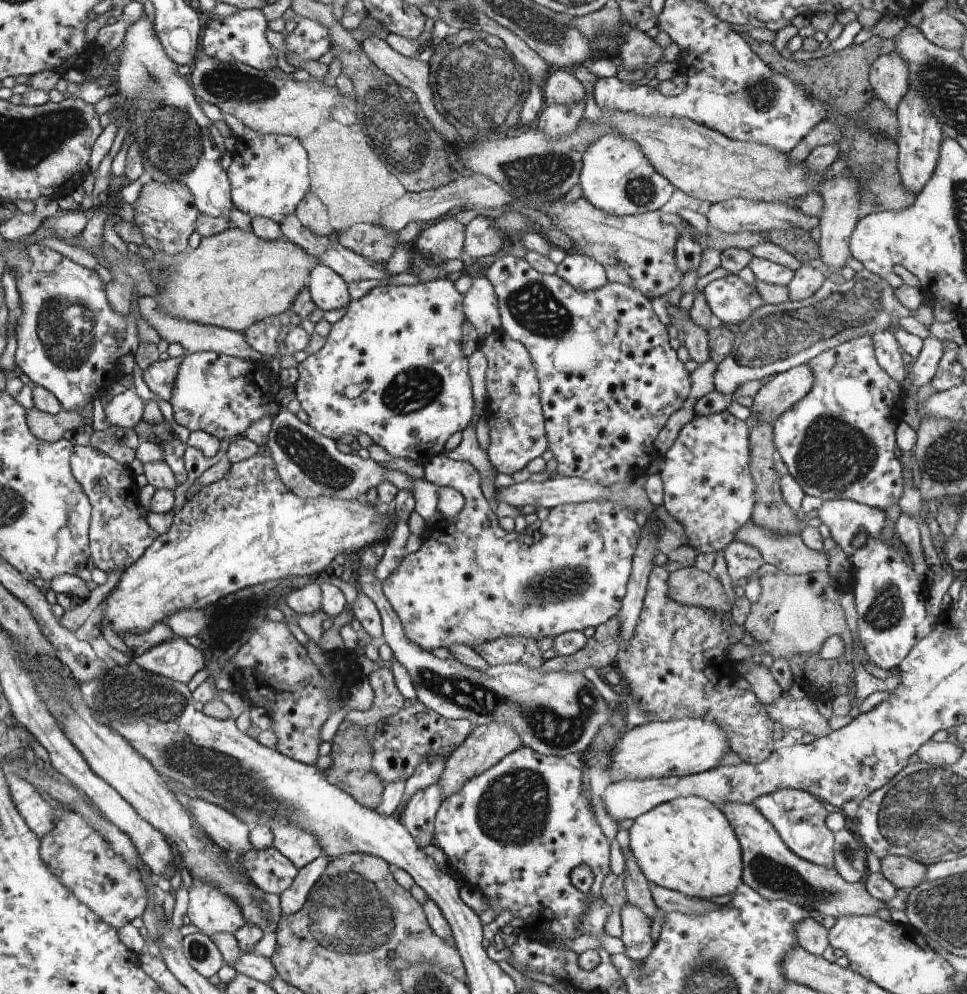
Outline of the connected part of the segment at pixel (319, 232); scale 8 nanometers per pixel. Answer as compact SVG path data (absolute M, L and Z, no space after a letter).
M314 194L306 196L300 204L298 204L295 212L296 218L306 230L310 230L316 236L326 236L332 232L326 216L326 208L324 204Z

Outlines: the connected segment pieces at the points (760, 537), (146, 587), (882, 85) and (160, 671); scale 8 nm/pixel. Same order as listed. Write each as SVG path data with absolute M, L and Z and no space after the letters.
M750 520L734 534L734 540L754 546L766 563L786 574L800 575L828 570L829 553L809 550L800 534L774 534L762 526L752 524Z
M257 453L232 463L222 480L204 488L184 510L178 511L168 531L146 548L145 555L137 563L124 569L116 588L104 600L102 623L110 626L116 635L142 634L154 624L166 621L174 612L206 608L230 592L288 576L310 576L336 569L342 554L361 553L373 543L384 540L387 525L396 524L391 521L392 515L380 513L378 506L369 504L365 497L366 494L353 500L332 495L298 497L281 480L272 457Z
M892 51L874 60L868 76L874 96L888 110L897 112L898 104L908 93L908 66Z
M174 635L172 640L133 656L133 661L148 674L188 685L194 674L205 668L204 657L184 637Z

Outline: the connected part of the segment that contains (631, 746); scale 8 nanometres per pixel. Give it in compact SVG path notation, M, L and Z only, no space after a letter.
M694 718L653 721L632 727L620 736L606 772L612 772L614 780L696 775L718 768L728 752L730 744L726 732L712 722Z

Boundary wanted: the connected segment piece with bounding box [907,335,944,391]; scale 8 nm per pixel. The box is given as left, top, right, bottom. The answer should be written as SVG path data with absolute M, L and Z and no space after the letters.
M932 335L924 339L922 352L916 358L916 362L914 361L911 364L910 370L907 371L907 376L911 379L917 391L920 387L931 382L936 375L938 364L942 359L942 352L944 352L942 340L938 340Z

